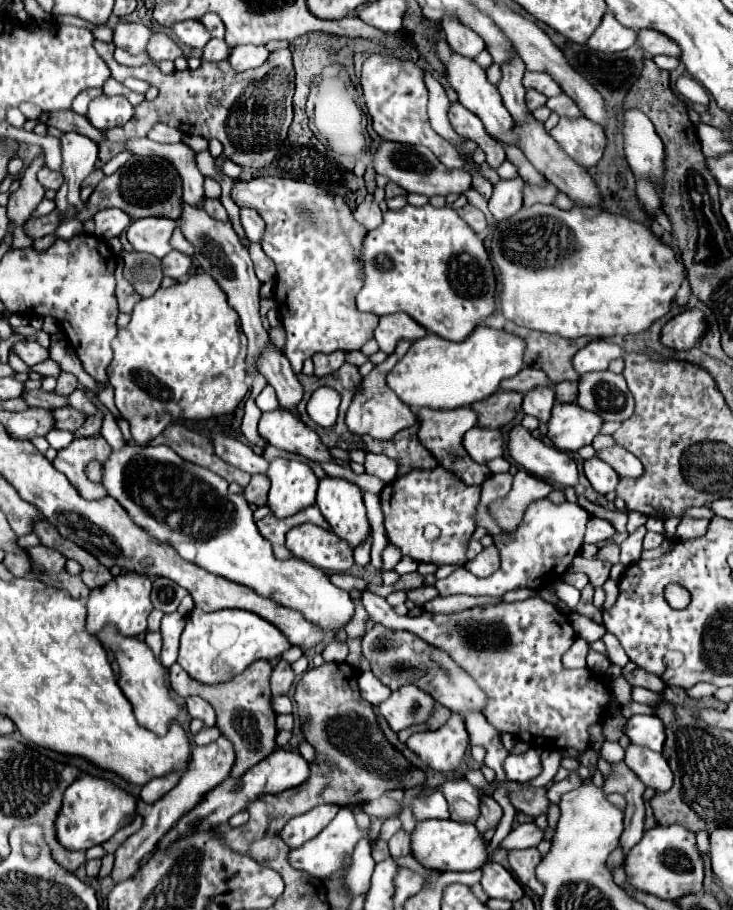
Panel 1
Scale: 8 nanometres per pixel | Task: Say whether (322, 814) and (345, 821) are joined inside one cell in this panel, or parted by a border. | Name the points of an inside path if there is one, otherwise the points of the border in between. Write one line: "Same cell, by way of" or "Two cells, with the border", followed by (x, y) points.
Two cells, with the border (290, 850), (298, 849), (306, 845), (307, 841), (317, 837), (342, 808)

